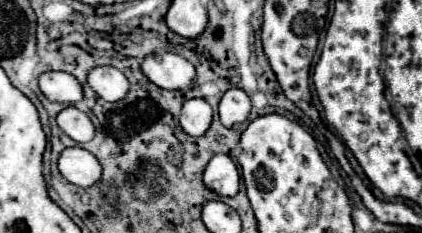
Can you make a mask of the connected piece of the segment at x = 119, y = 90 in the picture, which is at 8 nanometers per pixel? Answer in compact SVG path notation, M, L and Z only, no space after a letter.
M95 66L87 74L87 82L107 102L117 102L129 90L125 74L113 66Z

